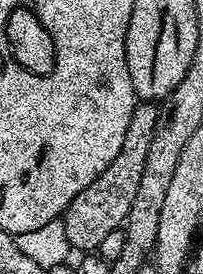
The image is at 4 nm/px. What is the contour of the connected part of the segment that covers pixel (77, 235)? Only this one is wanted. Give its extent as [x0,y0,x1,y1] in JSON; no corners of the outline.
[61,102,159,254]

